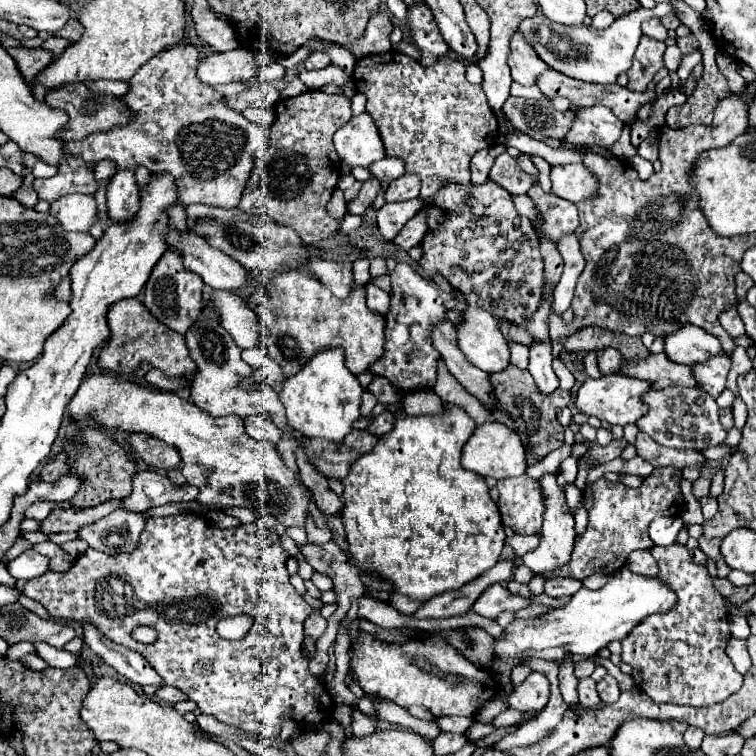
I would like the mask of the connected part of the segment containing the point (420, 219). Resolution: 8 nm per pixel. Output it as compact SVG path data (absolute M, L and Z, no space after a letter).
M418 212L402 230L402 234L398 234L398 238L394 240L398 246L402 246L404 250L410 250L412 246L418 246L426 234L426 224L428 224L428 214Z

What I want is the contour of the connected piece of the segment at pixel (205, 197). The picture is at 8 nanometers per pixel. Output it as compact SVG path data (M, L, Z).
M178 44L150 58L146 64L138 68L132 80L128 80L130 92L122 96L126 106L130 106L130 110L138 114L132 126L122 126L106 134L90 134L90 138L84 138L78 142L66 142L66 146L70 146L70 154L82 156L86 162L100 162L100 160L110 158L116 162L118 170L120 168L134 170L138 164L142 164L152 174L170 172L176 178L178 202L182 206L188 206L194 202L220 206L220 208L238 206L246 180L254 168L256 152L268 148L270 132L254 122L248 122L240 112L230 110L222 102L222 94L214 92L210 86L200 82L196 76L198 62L200 62L200 54L190 44L188 46Z

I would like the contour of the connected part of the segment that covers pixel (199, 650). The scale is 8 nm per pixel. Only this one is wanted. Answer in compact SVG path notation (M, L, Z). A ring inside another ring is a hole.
M194 512L148 518L134 552L108 556L88 548L70 570L48 570L38 578L28 580L22 592L40 602L50 616L78 624L92 624L108 640L136 650L162 676L164 684L182 690L204 714L212 714L220 722L248 734L274 740L280 736L284 720L292 720L296 726L318 726L334 712L334 700L324 682L308 670L310 660L300 652L304 642L304 620L312 608L290 584L290 576L286 572L288 554L280 546L280 536L256 524L240 524L236 528L222 530L206 522L206 516L198 516ZM180 580L192 582L190 594L184 588L174 588ZM238 614L252 618L254 624L250 632L238 642L222 640L216 634L218 620ZM138 626L154 628L158 632L156 640L152 644L136 642L132 638L132 630Z

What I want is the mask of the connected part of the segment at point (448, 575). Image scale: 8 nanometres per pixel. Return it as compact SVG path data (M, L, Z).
M448 404L448 408L442 416L398 416L396 428L384 434L370 454L354 462L350 474L342 480L342 524L350 558L376 578L392 584L394 592L418 602L458 590L482 576L498 562L506 540L498 506L490 498L484 478L460 464L462 446L474 432L476 422L460 406Z

